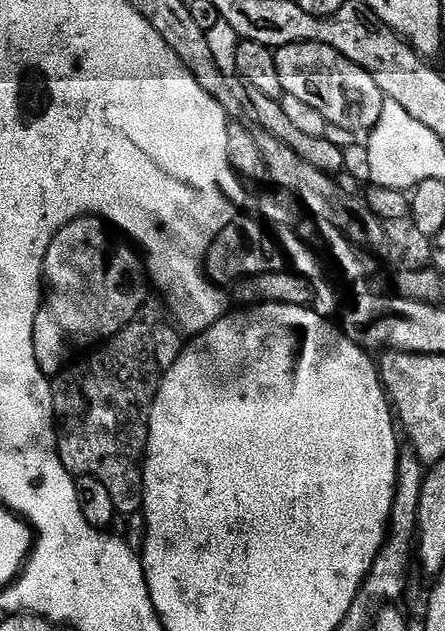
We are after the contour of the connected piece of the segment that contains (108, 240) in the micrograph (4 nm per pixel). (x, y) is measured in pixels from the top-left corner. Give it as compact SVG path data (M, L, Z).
M91 216L66 224L66 228L62 228L62 232L54 236L46 252L44 280L46 293L34 324L34 356L42 372L49 376L55 376L65 369L69 361L67 358L75 350L80 350L83 346L95 347L112 338L119 330L126 329L131 322L137 321L139 314L136 313L143 308L144 297L148 294L148 286L150 287L141 255L103 218Z

